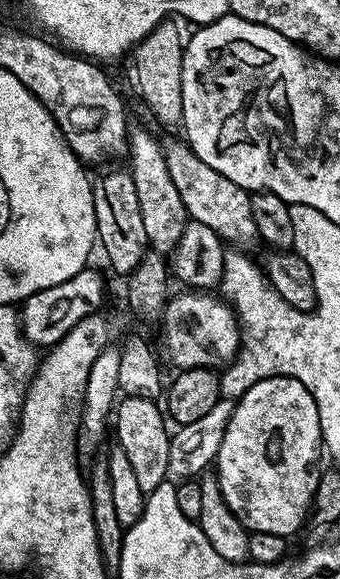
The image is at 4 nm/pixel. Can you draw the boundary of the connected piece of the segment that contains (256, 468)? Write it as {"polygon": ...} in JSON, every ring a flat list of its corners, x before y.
{"polygon":[[264,378,236,399,233,415,219,444,215,477,223,492,223,500,227,500,227,508,235,512,246,530,254,534,290,536,301,525,306,525,313,508,319,477,317,461,320,458,323,458,323,443,319,428,319,408,315,408,311,392,307,392,307,388,303,388,303,384,294,378]]}

